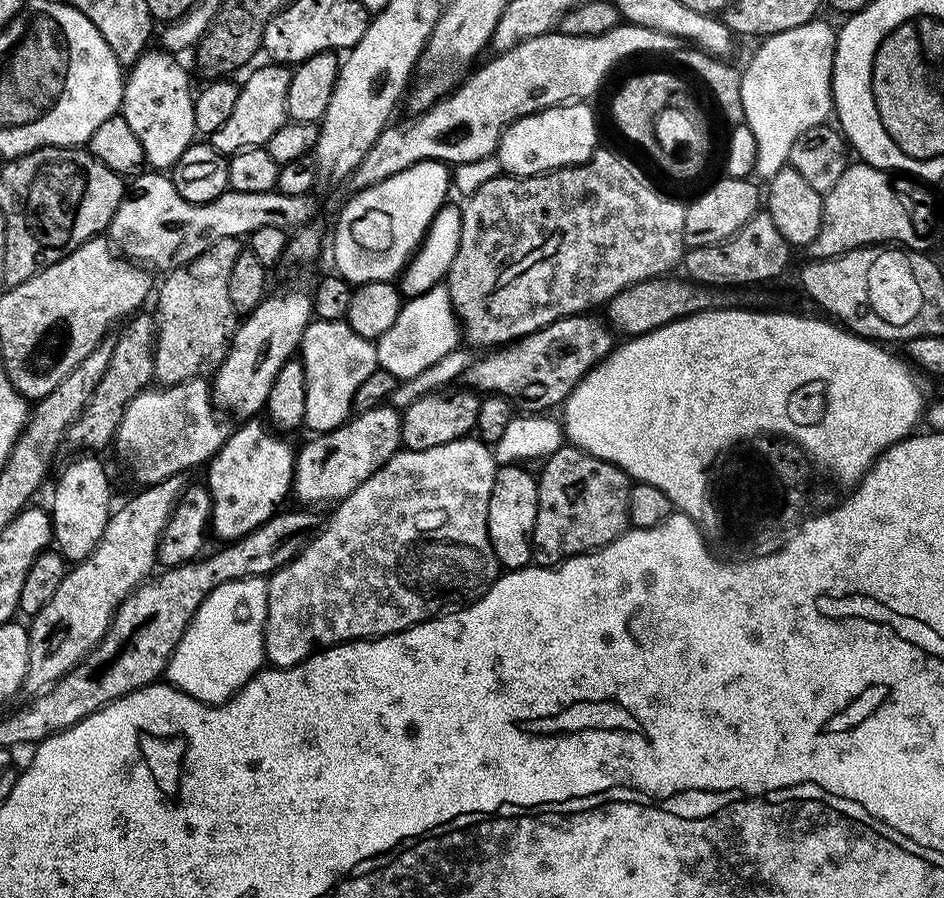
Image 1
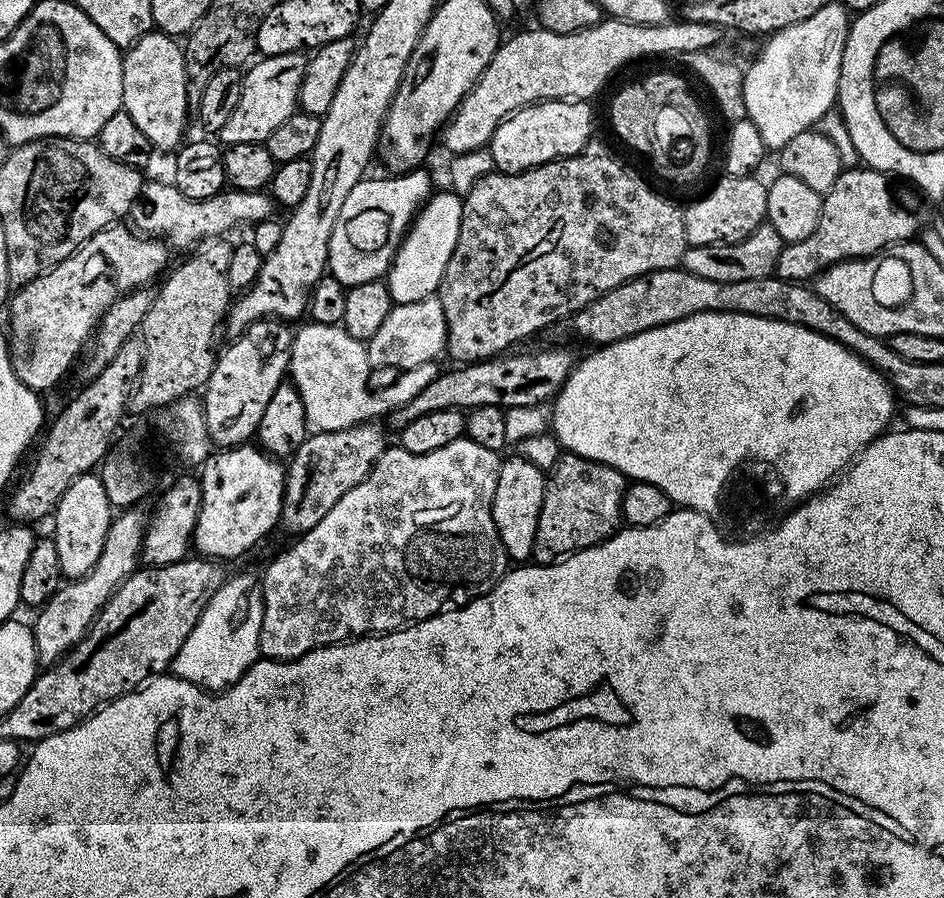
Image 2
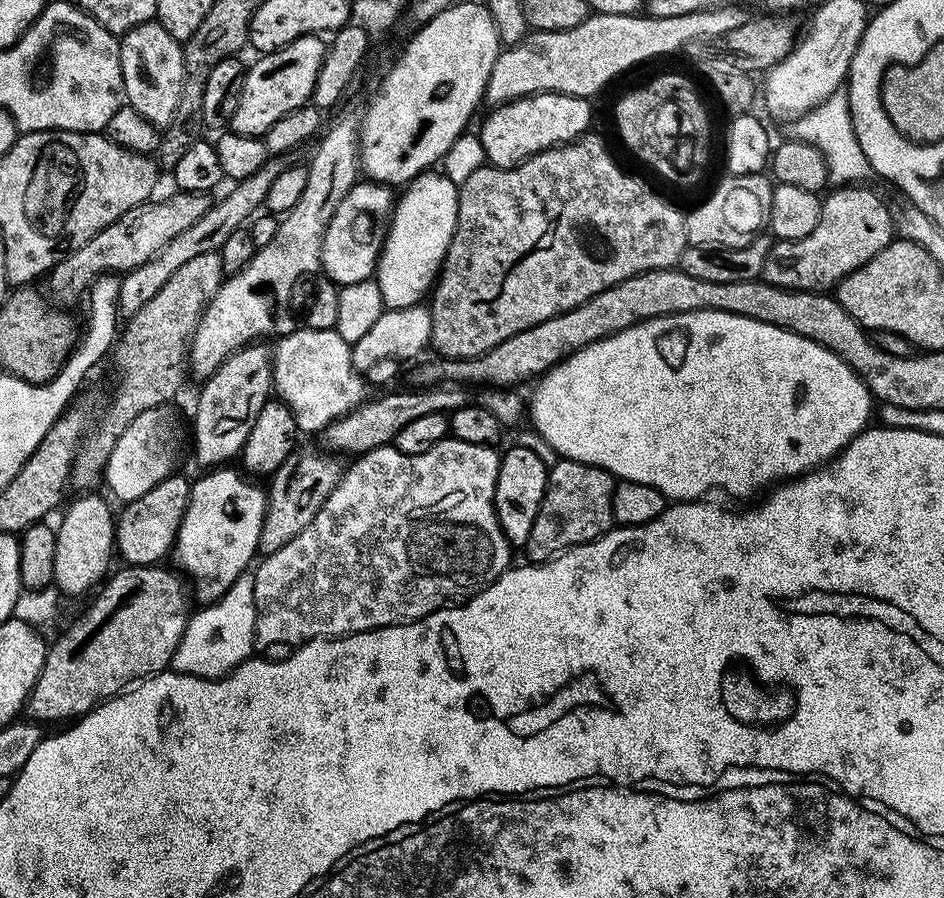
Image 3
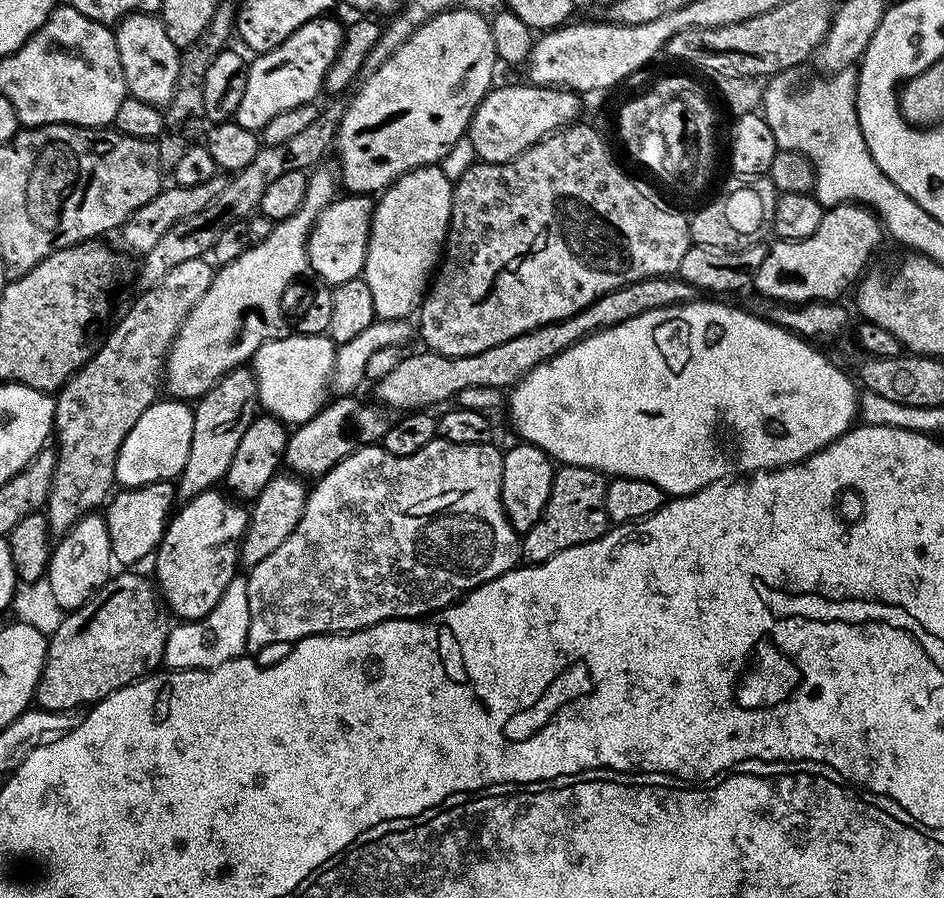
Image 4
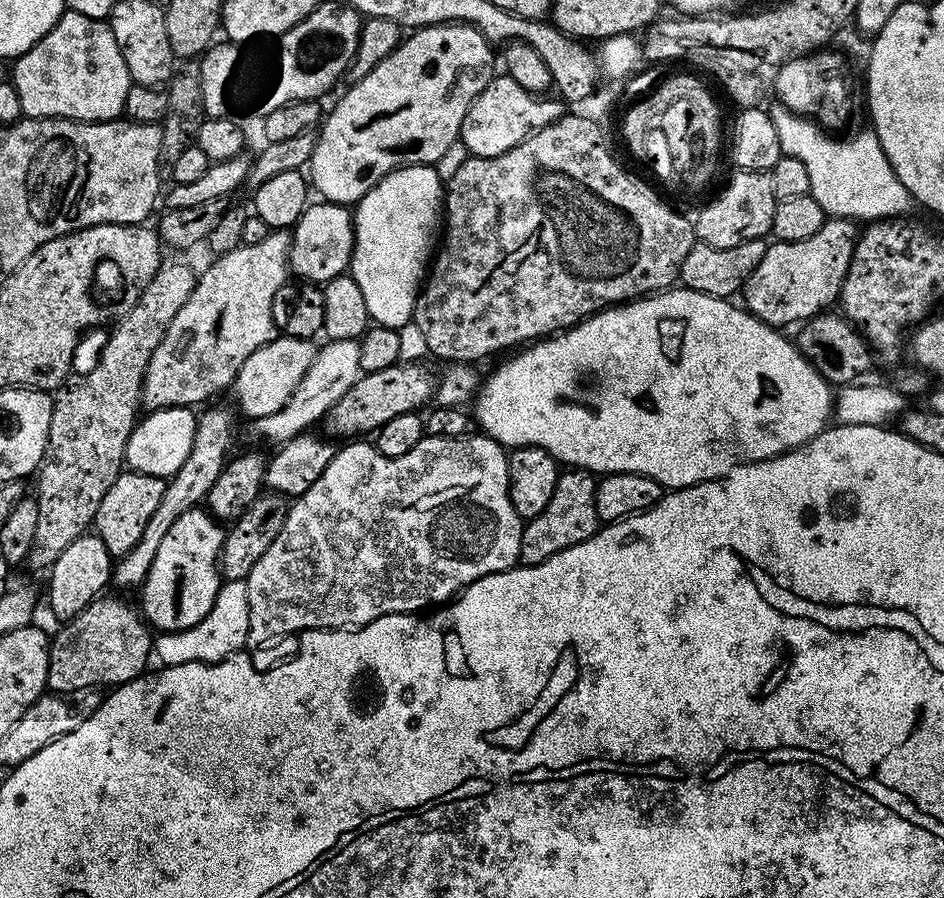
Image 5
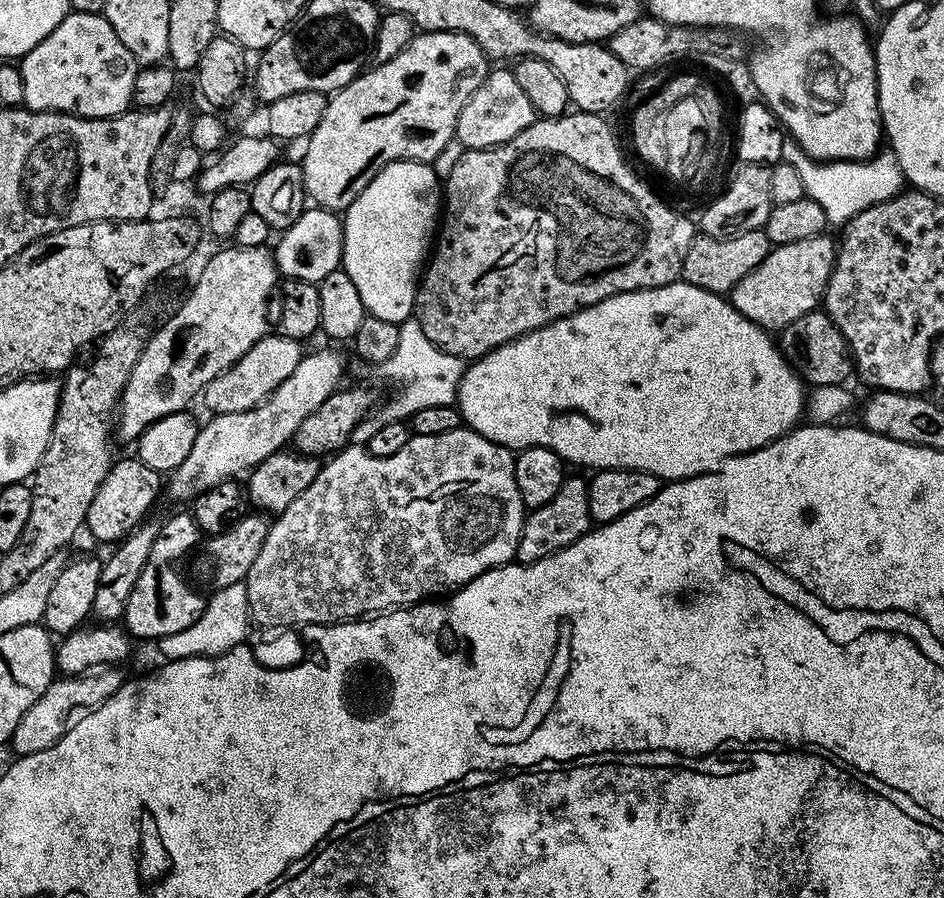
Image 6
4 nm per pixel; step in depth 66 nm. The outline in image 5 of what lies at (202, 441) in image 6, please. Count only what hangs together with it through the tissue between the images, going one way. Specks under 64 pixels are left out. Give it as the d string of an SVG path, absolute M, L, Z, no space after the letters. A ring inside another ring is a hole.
M328 340L327 343L325 343L325 348L322 347L317 351L317 354L315 358L312 359L312 365L310 366L310 370L306 370L306 374L301 378L301 380L298 382L298 386L294 390L294 394L291 398L288 399L286 402L286 406L282 406L282 410L278 410L274 414L266 414L262 418L258 418L257 420L252 420L250 426L252 426L252 432L254 435L257 436L260 440L269 440L270 443L272 443L272 446L279 446L282 444L285 444L288 440L294 439L295 436L299 436L301 434L307 433L309 431L308 428L311 426L312 423L323 421L324 415L330 410L330 406L334 406L334 402L338 402L338 398L342 398L342 394L346 394L346 390L350 390L350 386L354 386L354 382L360 375L362 375L360 371L360 363L358 362L358 350L360 349L359 343L354 340Z

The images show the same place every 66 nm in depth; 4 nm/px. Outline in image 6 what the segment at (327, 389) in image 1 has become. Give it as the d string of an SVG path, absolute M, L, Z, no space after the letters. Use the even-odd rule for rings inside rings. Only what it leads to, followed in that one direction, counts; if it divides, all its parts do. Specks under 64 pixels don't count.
M269 334L261 338L234 366L230 366L214 382L204 387L202 401L212 414L234 414L242 410L250 410L258 406L267 396L290 374L294 374L294 366L298 366L302 355L301 341L291 340L279 334Z

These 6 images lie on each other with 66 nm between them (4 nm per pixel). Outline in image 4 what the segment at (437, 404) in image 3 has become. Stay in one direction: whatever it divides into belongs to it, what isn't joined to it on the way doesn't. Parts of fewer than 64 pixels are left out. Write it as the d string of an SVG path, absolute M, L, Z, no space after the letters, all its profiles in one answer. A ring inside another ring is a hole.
M352 394L341 395L333 404L325 403L305 424L297 424L291 429L283 463L289 473L301 478L325 476L357 448L376 446L383 441L386 430L394 423L393 413L375 402L359 404L356 398Z

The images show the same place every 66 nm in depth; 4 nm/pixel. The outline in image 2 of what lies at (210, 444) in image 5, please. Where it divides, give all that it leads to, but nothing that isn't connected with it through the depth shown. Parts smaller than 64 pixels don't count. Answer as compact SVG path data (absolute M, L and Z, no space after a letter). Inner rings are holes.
M259 320L254 322L235 337L236 340L225 352L221 351L216 358L216 365L210 378L202 389L202 403L208 439L221 449L234 448L237 444L251 441L258 430L258 422L262 422L262 413L270 402L274 390L285 383L288 372L288 354L292 351L294 332L287 323L279 320Z

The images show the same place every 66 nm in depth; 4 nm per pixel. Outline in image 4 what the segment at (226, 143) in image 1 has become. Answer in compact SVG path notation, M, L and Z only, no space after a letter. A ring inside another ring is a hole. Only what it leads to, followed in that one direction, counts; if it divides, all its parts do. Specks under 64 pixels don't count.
M331 15L319 16L306 22L306 26L298 26L286 42L274 46L274 50L259 53L253 59L256 61L247 65L246 94L242 94L234 117L238 126L259 133L274 114L311 104L317 99L316 95L321 95L326 74L344 46L345 25L332 19Z

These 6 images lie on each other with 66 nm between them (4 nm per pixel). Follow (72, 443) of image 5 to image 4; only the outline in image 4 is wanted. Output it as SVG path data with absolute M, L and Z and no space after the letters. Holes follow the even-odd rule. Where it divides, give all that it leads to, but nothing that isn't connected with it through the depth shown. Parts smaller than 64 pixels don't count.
M190 258L189 261L174 266L154 287L139 293L140 297L129 306L128 313L113 326L112 333L104 340L104 345L93 354L92 361L85 368L83 365L76 375L69 378L67 384L59 389L55 397L54 421L54 440L57 440L55 443L58 445L56 469L46 505L48 526L53 533L63 534L70 531L81 518L95 513L109 499L116 484L118 450L122 442L126 442L126 434L134 430L134 422L138 422L138 418L142 418L149 406L156 403L156 391L161 391L162 388L164 361L168 358L170 346L186 314L190 314L198 298L202 298L202 294L206 294L206 290L210 288L213 275L213 265L204 258Z

